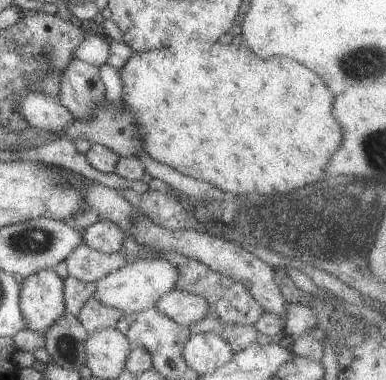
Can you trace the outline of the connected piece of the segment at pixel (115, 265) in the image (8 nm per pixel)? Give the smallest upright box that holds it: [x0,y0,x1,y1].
[65,242,128,282]

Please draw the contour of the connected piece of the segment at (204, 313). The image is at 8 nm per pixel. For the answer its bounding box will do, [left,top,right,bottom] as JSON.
[155,290,208,326]

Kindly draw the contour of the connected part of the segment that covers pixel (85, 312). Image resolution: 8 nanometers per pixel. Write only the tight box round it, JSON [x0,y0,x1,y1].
[77,296,124,332]

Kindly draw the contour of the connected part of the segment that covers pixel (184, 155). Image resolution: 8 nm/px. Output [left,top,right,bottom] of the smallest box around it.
[120,42,344,194]

